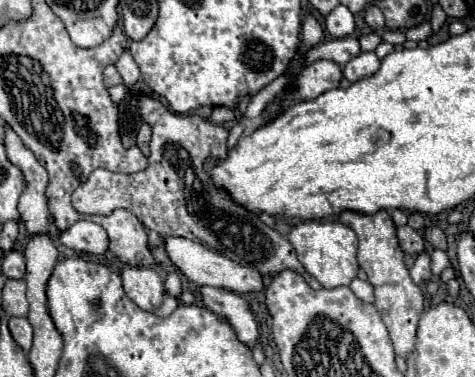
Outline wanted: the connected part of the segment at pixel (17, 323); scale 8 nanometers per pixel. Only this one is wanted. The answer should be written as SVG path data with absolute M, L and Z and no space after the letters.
M10 318L10 332L24 352L32 348L32 326L26 318Z

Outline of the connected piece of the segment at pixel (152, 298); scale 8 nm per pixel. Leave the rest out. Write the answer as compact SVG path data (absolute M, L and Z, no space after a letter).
M126 266L122 270L122 282L126 296L136 302L146 312L156 312L156 308L162 304L164 296L164 282L160 274L152 268L144 266Z

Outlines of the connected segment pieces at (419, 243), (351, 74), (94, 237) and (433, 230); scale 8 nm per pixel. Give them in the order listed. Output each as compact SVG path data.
M410 226L398 228L398 240L400 240L400 248L410 256L424 252L424 238L416 230L412 230Z
M362 52L360 56L352 58L346 66L344 66L344 76L348 82L358 82L362 78L370 78L378 72L380 68L380 60L376 58L374 52Z
M80 220L72 228L64 230L60 234L60 240L62 244L78 252L104 254L108 250L108 234L104 232L102 226L88 220Z
M438 226L426 228L426 230L424 230L424 238L426 238L426 242L428 242L432 248L446 250L446 236L444 236L444 232L442 232Z

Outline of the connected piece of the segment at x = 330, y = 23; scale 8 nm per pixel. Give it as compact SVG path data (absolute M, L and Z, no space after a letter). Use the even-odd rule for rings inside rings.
M336 6L328 16L326 16L326 32L342 38L354 32L354 16L348 8L344 6Z

